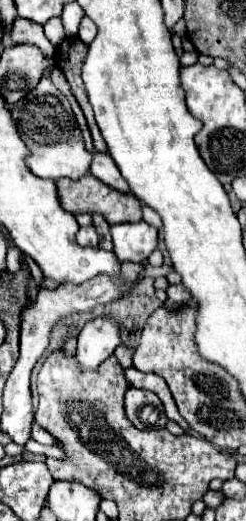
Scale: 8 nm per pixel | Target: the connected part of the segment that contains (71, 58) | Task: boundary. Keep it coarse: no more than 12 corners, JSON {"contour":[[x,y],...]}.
{"contour":[[78,38],[64,40],[54,54],[66,74],[94,138],[94,150],[106,152],[82,82],[88,46]]}

